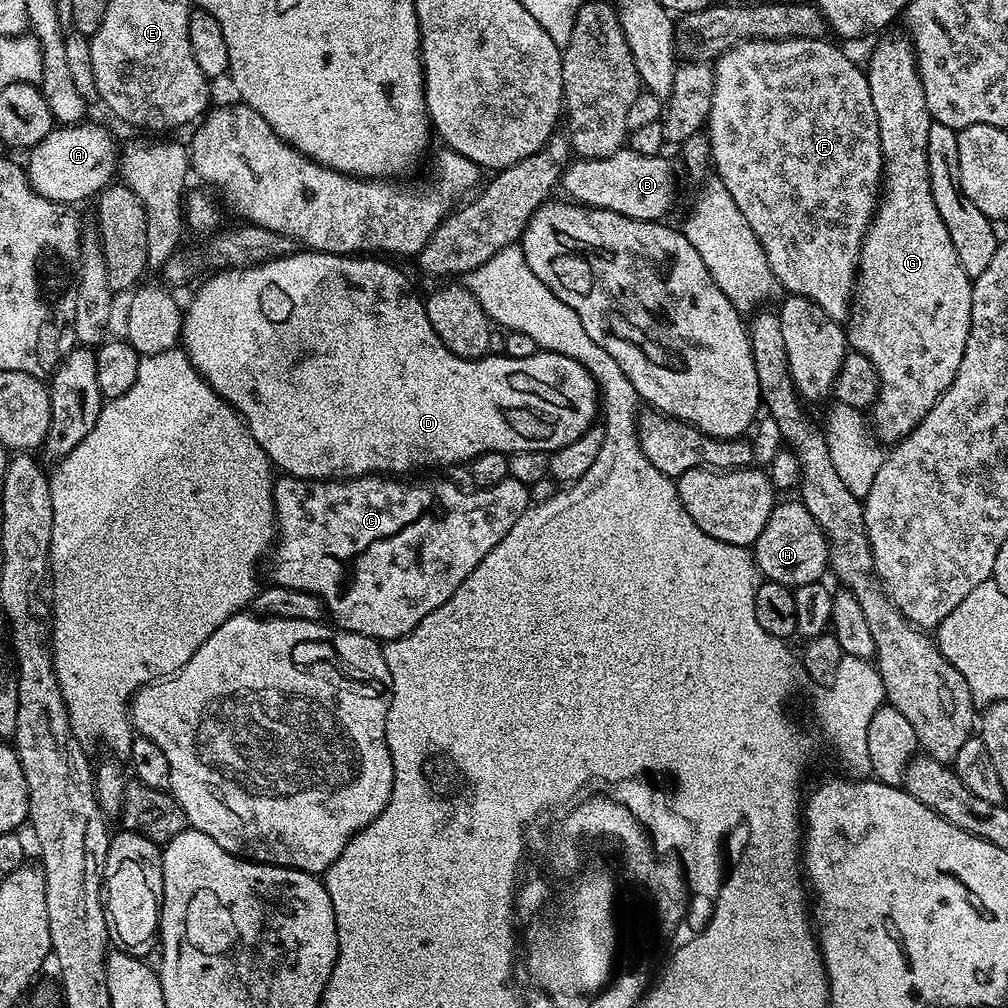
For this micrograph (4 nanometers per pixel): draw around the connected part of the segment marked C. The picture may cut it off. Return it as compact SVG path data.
M388 474L355 476L353 480L330 481L303 480L297 476L281 475L272 486L278 535L274 541L274 551L270 556L270 561L272 560L271 583L281 584L294 590L306 590L306 594L317 596L319 600L324 601L327 615L330 620L332 616L331 623L337 629L345 632L361 632L377 642L397 640L410 634L410 630L414 630L414 626L418 626L418 622L422 622L422 618L426 618L430 610L438 610L438 606L442 606L442 602L446 602L450 594L454 594L454 590L458 590L458 586L462 586L462 582L470 578L478 562L482 562L482 558L486 558L486 554L490 554L490 550L494 550L494 546L498 546L498 542L502 542L502 538L510 534L514 522L518 522L518 518L522 518L522 514L526 514L526 510L530 507L529 485L518 482L510 475L497 485L490 485L489 488L473 487L472 492L463 492L452 480L420 480L417 484L407 484L404 480L407 479L393 478Z

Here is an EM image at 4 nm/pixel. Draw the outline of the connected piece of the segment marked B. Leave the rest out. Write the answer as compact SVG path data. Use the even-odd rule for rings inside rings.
M625 146L601 160L577 159L564 170L563 195L577 204L614 210L626 218L663 221L676 200L676 172L666 156L638 154Z

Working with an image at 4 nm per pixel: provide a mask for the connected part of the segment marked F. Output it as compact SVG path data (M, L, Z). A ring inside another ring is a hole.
M744 40L716 57L712 69L714 96L710 102L706 135L712 151L711 167L714 169L715 179L720 180L726 190L730 190L730 198L734 198L738 210L742 210L742 218L750 222L750 230L754 230L758 242L762 242L762 250L770 262L770 270L776 275L777 285L781 289L785 288L785 293L810 298L812 302L822 306L822 310L826 310L830 318L844 322L847 321L854 303L860 247L882 195L884 159L878 138L878 114L874 114L874 102L870 99L865 69L861 65L859 68L838 45L831 44L830 40Z

